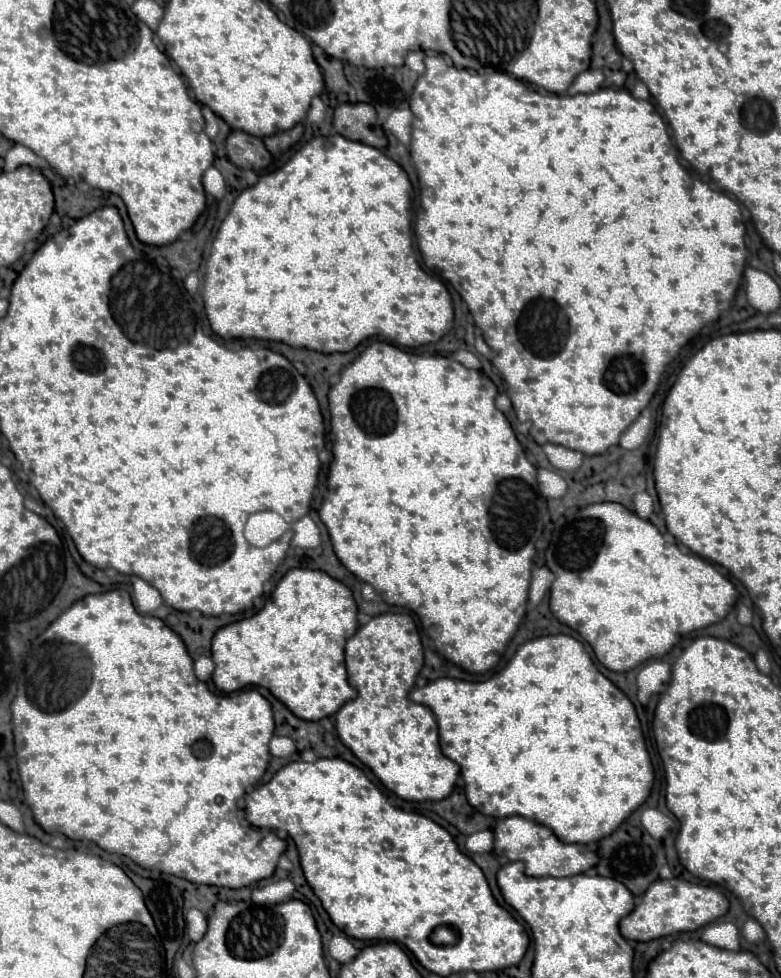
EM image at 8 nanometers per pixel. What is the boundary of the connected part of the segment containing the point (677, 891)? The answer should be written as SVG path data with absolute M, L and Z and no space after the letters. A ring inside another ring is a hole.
M678 877L658 879L646 889L634 911L620 921L620 933L628 941L652 941L682 931L696 931L722 917L728 911L728 907L728 897L714 885L698 885Z

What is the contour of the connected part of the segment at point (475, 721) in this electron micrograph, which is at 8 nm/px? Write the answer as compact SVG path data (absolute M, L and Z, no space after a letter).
M548 635L548 637L538 637L532 641L526 641L524 645L518 647L516 655L510 659L506 669L500 671L498 675L490 677L488 681L472 683L472 681L442 677L442 679L436 679L434 683L428 683L426 687L412 689L410 699L414 703L428 705L434 711L434 715L438 719L438 727L440 727L442 751L446 757L450 757L454 763L460 765L462 777L466 781L468 803L484 815L490 815L496 819L508 817L508 815L524 815L528 819L536 819L538 823L544 823L546 827L552 827L552 831L556 831L556 835L560 835L560 839L564 839L564 843L586 845L586 843L600 841L602 837L608 837L612 831L616 831L616 827L626 819L626 815L630 815L634 809L638 809L652 791L654 769L652 769L652 761L650 761L650 755L644 745L642 727L640 727L632 701L610 679L606 679L596 669L588 651L584 649L584 645L570 635Z

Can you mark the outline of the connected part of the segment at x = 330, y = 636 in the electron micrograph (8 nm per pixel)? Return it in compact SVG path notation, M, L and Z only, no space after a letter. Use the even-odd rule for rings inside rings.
M292 569L276 585L260 613L230 623L212 639L216 671L214 685L232 693L248 685L266 687L296 717L318 721L334 715L346 701L356 697L348 683L344 645L356 633L358 607L352 591L316 569Z

